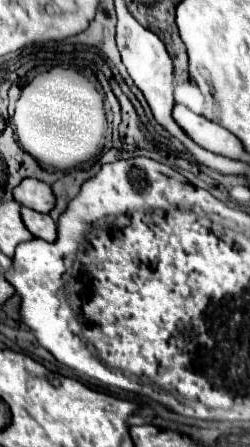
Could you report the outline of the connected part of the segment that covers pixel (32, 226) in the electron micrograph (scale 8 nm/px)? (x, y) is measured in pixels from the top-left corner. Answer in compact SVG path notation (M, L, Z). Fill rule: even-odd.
M21 208L21 216L23 216L23 222L25 222L27 230L35 238L41 238L41 240L47 240L47 242L55 242L57 224L53 222L53 218L49 214L33 212L31 208Z

